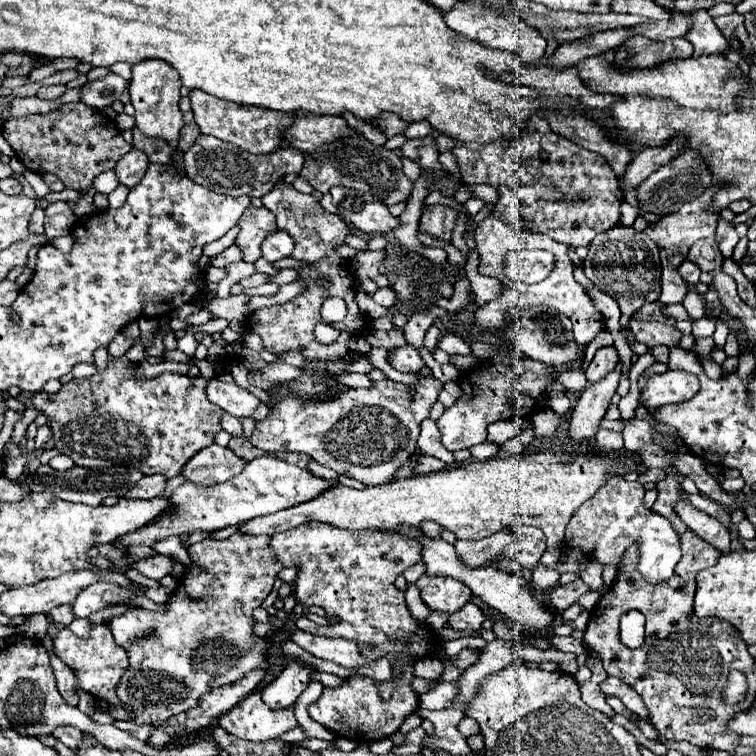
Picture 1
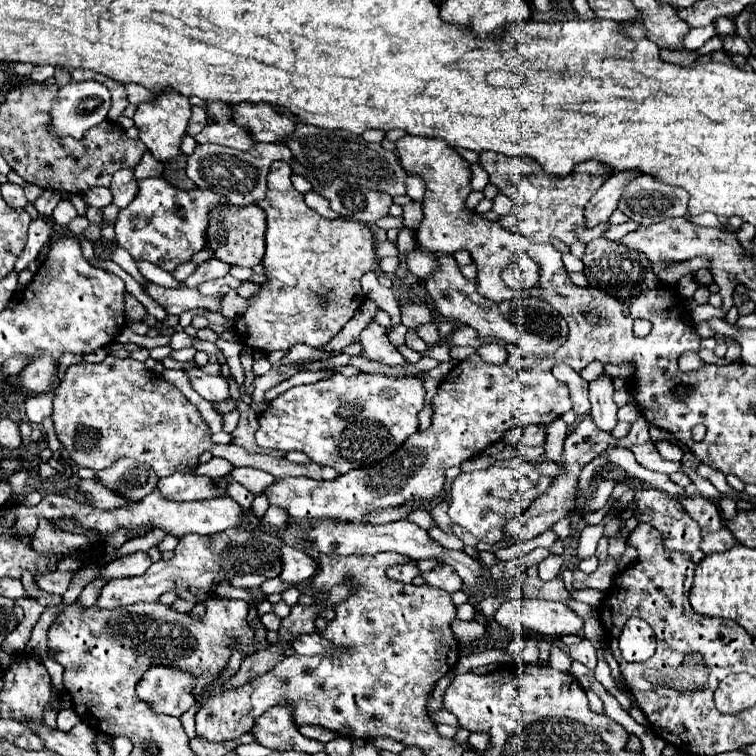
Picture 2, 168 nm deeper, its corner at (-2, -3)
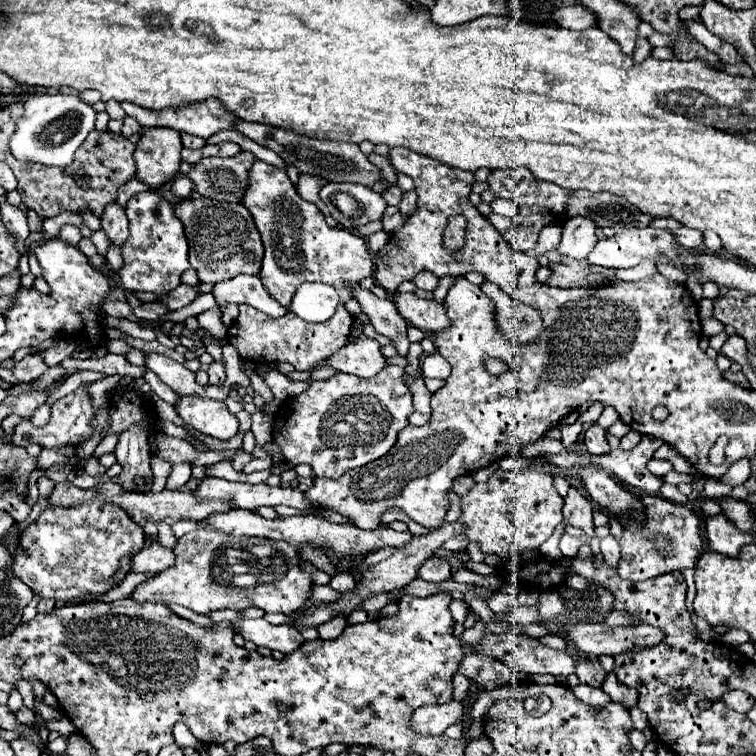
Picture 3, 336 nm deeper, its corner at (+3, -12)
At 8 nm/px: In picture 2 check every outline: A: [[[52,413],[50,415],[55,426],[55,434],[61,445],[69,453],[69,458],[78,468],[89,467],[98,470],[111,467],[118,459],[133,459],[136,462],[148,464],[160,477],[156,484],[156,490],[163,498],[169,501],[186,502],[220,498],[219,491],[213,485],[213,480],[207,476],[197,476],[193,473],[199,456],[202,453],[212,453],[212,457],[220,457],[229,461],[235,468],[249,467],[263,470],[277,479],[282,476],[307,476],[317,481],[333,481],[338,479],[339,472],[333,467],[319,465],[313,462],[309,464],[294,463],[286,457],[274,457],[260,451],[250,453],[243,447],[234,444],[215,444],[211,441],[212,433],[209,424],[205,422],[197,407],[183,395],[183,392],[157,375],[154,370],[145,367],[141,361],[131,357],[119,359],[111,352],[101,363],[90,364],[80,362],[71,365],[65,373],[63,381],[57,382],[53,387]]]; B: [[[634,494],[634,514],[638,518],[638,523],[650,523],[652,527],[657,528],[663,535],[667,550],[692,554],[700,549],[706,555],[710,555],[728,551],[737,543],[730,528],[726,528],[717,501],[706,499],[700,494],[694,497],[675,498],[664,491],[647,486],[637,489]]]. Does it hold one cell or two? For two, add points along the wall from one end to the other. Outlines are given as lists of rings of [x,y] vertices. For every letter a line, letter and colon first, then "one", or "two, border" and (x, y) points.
A: two, border (192, 472), (183, 473), (176, 471), (160, 478)
B: two, border (679, 498), (679, 502), (700, 528), (702, 539), (700, 548)

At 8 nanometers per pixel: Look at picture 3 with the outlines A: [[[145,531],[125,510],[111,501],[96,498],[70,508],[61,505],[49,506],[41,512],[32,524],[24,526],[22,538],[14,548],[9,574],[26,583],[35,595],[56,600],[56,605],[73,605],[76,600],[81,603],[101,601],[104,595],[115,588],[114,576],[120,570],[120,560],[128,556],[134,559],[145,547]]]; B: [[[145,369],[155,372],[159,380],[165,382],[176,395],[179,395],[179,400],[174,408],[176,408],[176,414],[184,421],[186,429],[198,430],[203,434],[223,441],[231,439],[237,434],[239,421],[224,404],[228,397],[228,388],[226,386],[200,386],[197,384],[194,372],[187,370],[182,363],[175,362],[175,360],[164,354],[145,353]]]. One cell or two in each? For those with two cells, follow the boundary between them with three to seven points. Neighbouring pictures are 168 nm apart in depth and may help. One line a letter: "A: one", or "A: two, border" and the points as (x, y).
A: one
B: two, border (179, 397), (190, 394), (223, 401)

